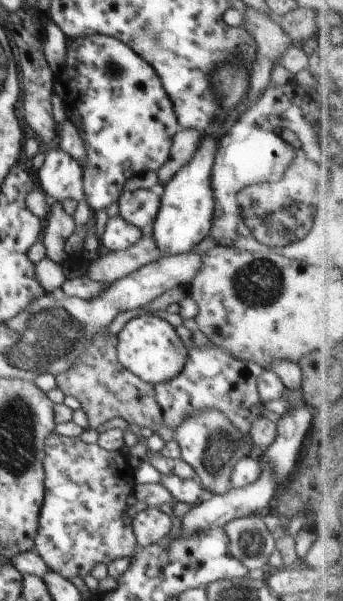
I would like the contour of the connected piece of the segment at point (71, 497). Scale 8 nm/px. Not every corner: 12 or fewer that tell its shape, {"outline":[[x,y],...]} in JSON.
{"outline":[[51,432],[35,551],[84,579],[132,558],[123,451]]}

